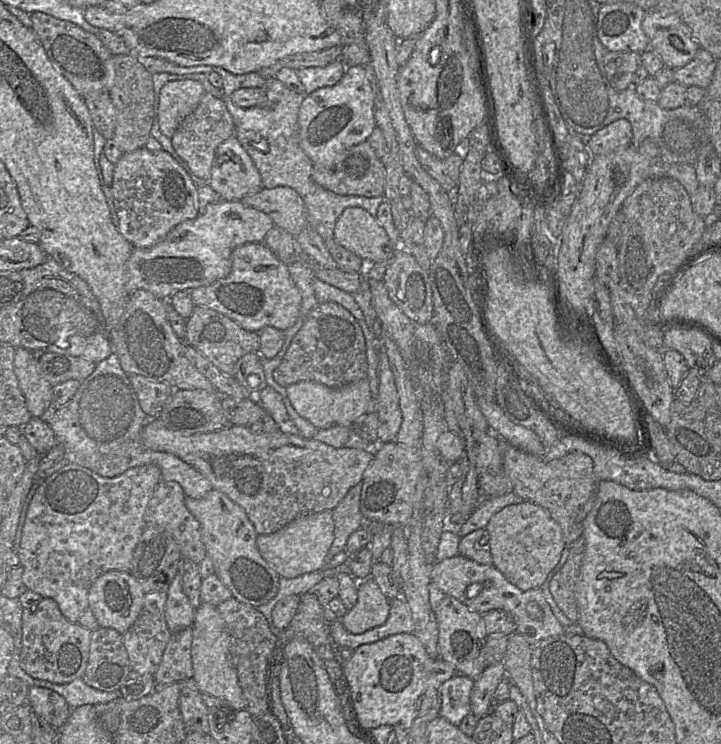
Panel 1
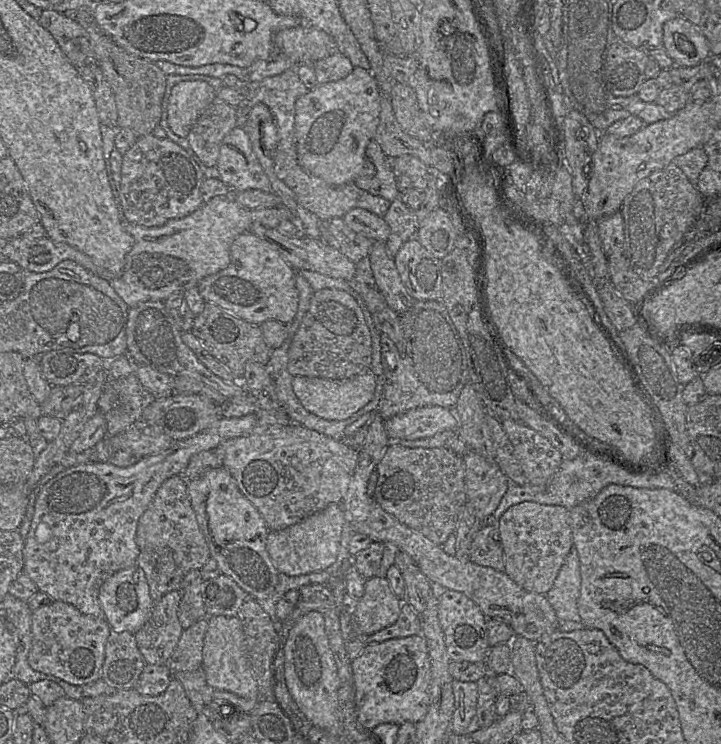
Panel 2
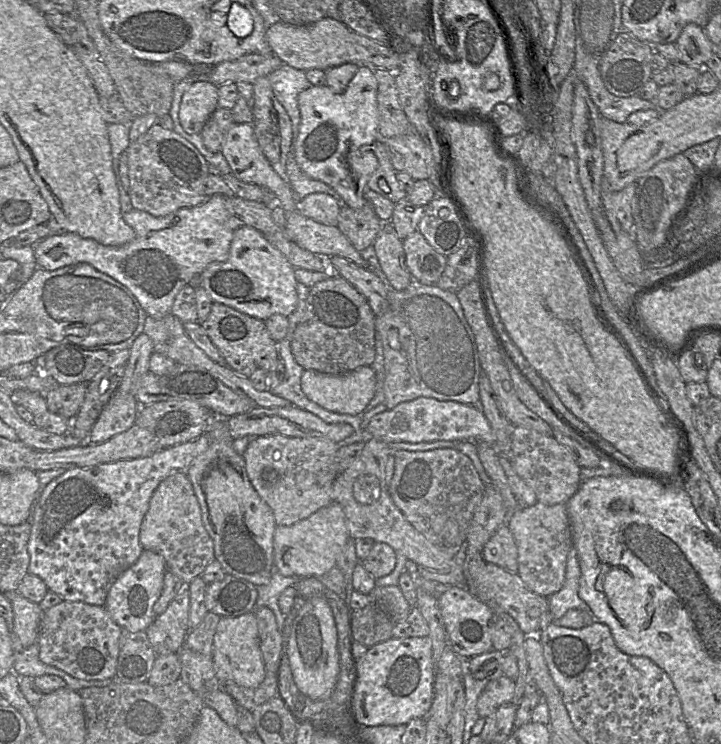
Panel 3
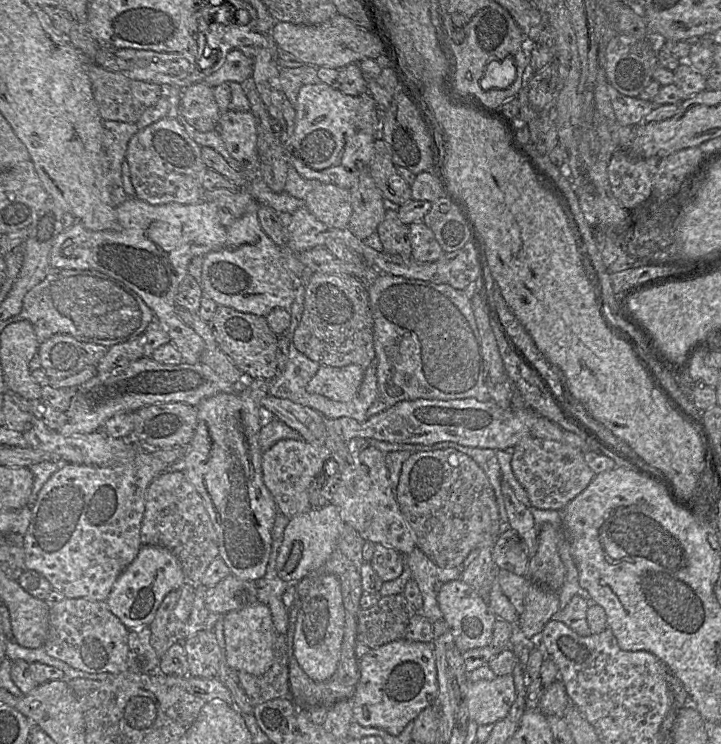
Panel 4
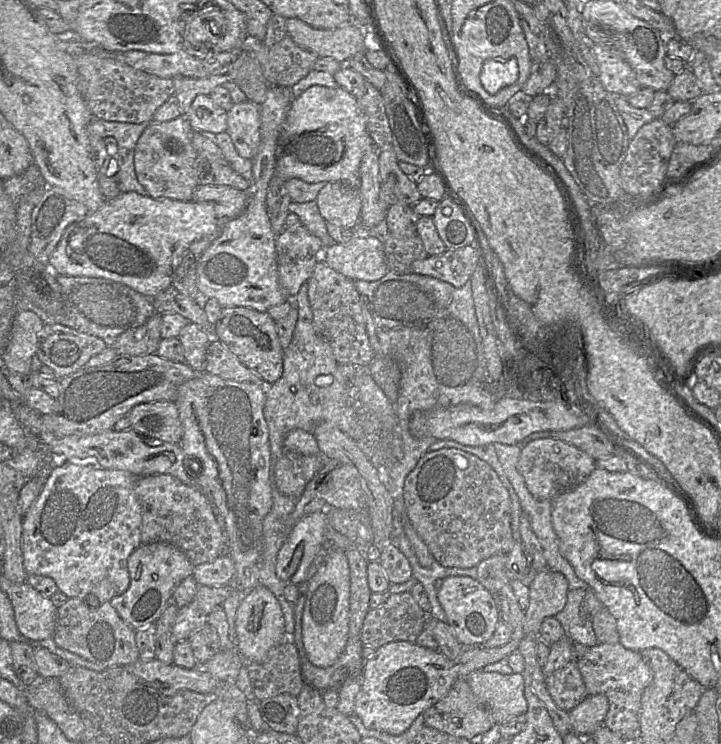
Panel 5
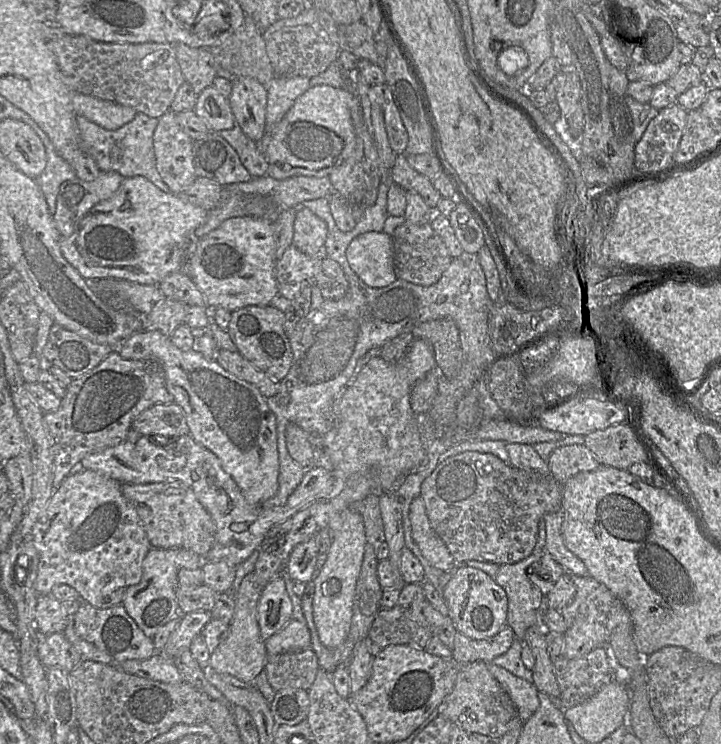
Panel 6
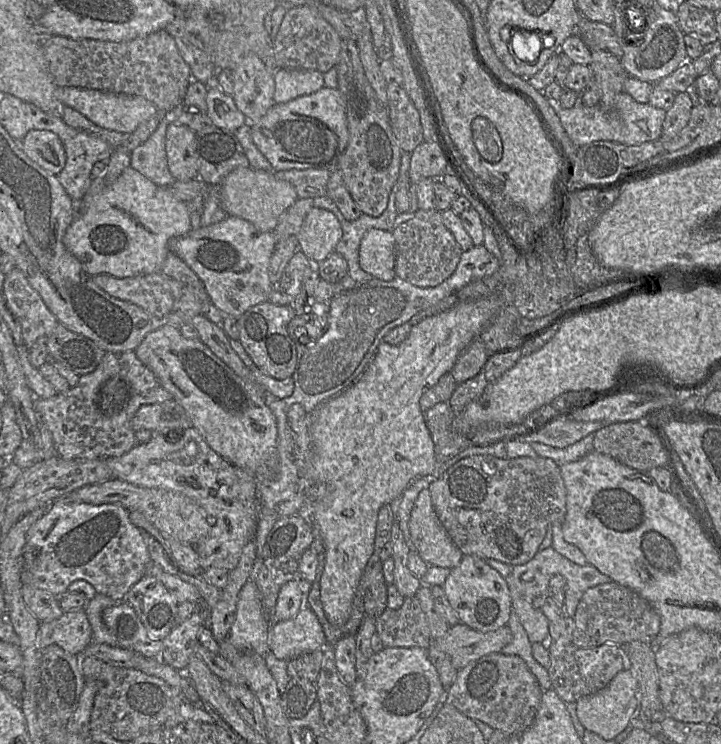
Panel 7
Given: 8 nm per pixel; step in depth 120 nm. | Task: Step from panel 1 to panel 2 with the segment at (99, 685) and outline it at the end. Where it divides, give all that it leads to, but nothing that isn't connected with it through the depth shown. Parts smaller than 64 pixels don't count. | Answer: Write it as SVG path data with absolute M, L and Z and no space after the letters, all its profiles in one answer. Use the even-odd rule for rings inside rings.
M112 629L105 645L100 679L115 689L130 689L134 687L145 665L134 634Z

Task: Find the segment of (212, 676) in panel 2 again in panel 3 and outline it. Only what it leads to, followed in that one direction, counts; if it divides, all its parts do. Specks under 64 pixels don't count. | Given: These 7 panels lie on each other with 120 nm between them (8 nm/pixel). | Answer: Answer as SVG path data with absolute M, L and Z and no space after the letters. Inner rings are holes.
M254 612L220 619L213 639L212 657L216 676L222 682L234 682L248 688L256 688L262 683L266 673Z

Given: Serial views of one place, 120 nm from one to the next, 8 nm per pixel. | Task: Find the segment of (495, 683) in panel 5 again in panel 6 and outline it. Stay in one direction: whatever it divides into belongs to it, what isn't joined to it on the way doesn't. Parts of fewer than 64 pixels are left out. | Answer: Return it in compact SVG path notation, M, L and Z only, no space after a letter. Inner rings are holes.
M489 663L488 669L508 693L518 710L520 719L525 722L539 707L539 691L536 686L492 663Z

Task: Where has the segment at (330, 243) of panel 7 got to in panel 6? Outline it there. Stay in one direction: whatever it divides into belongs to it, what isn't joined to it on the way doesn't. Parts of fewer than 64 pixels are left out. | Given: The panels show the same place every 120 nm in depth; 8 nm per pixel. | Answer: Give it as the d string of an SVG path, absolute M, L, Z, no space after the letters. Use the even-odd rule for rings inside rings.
M302 208L295 213L292 245L303 254L309 257L323 255L327 233L325 221L308 208Z

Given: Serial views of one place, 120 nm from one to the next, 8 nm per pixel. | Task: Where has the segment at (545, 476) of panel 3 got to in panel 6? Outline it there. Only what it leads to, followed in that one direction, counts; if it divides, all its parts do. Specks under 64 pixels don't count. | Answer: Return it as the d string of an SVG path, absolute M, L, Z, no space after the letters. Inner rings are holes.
M584 445L559 447L551 453L547 462L550 474L559 484L565 484L573 476L600 466Z

